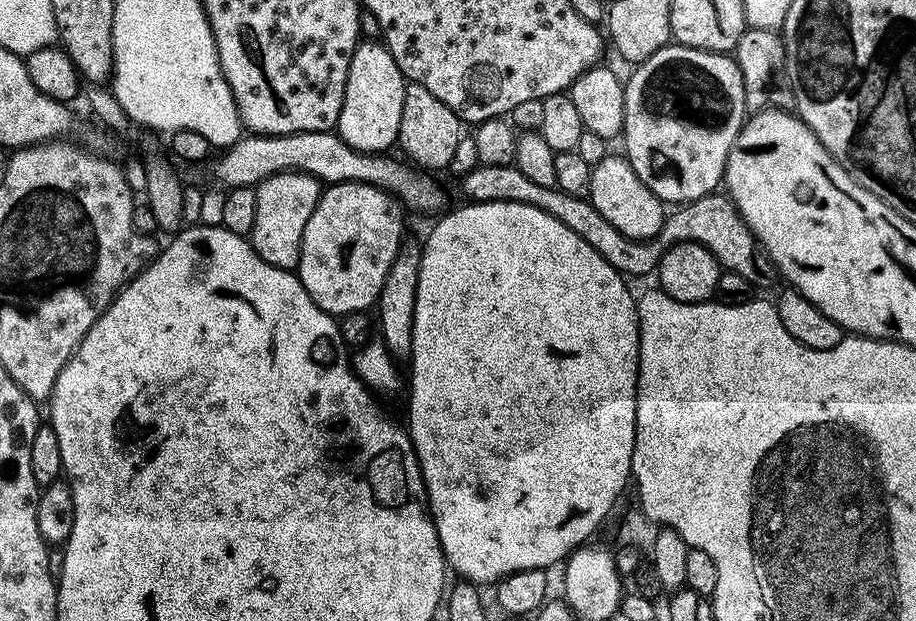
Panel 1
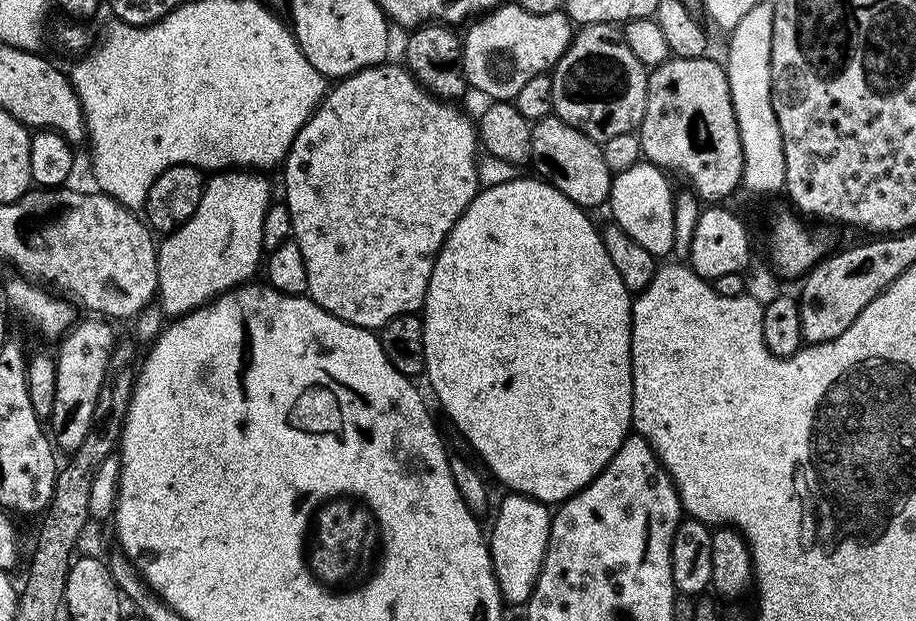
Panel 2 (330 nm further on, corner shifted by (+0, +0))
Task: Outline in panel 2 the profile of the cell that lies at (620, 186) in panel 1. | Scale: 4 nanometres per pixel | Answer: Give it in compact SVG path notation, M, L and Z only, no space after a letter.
M641 162L630 166L630 170L615 173L612 178L612 189L608 195L607 207L612 208L611 219L634 242L639 242L643 248L657 258L669 255L674 246L674 206L676 196L672 192L672 184L667 180L665 169L656 164Z

